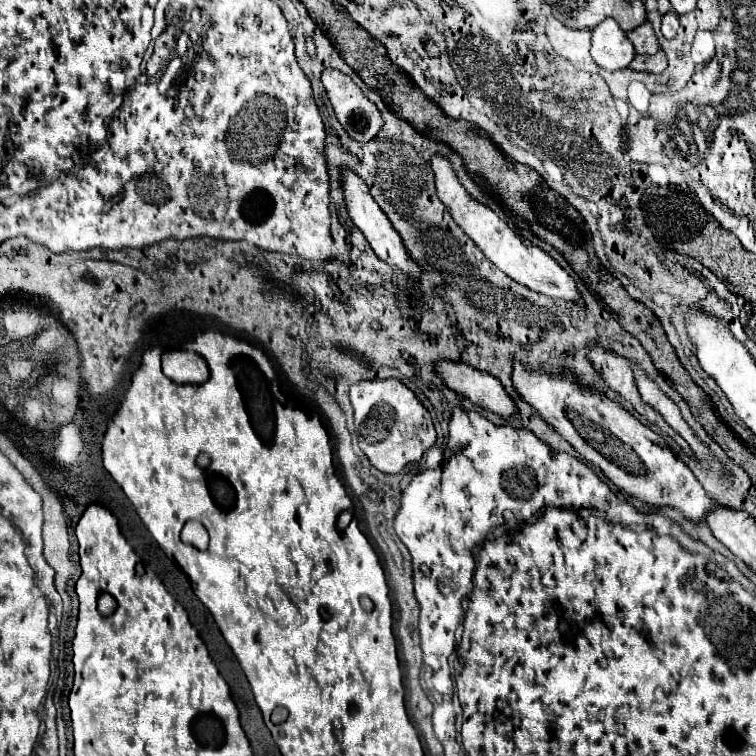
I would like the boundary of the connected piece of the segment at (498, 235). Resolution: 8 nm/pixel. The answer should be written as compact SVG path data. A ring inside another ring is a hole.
M435 153L431 157L431 169L435 175L437 197L449 207L449 211L453 213L453 219L479 245L479 249L485 253L485 257L491 263L495 263L513 281L517 281L517 283L521 283L521 285L525 285L537 293L543 293L543 295L553 297L553 299L573 299L577 303L583 303L581 295L575 287L575 281L567 275L567 271L561 269L559 263L555 259L551 259L543 249L539 249L531 241L521 239L505 221L499 219L499 215L493 209L489 209L485 203L471 197L467 193L467 189L461 185L459 177L453 169L453 163L445 155Z

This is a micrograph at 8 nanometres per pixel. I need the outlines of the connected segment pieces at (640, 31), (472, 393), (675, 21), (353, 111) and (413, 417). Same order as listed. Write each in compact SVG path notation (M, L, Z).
M645 21L643 25L635 27L633 31L627 33L629 41L635 45L637 53L645 53L645 55L655 55L659 51L659 43L653 31L653 25L649 21Z
M443 361L441 365L437 365L437 373L445 381L445 385L449 385L449 389L465 395L485 411L497 413L503 419L517 417L515 401L505 393L503 385L493 375L453 361Z
M665 13L663 15L663 25L661 25L661 33L665 39L673 39L677 35L677 29L679 29L679 17L677 13Z
M325 69L321 81L343 129L357 141L373 139L383 125L381 113L353 83L353 79L337 69Z
M399 379L359 381L351 385L351 403L355 409L359 447L369 457L371 465L383 473L401 473L407 463L419 461L437 439L429 411Z

